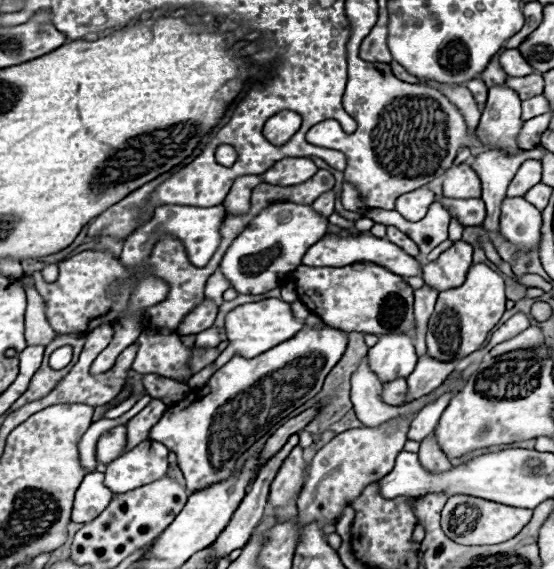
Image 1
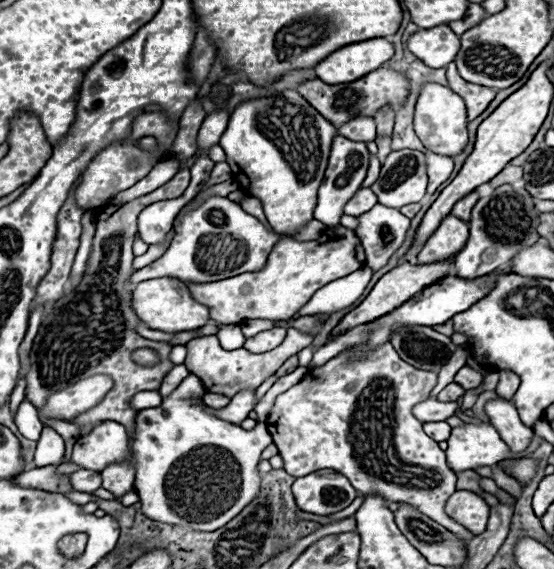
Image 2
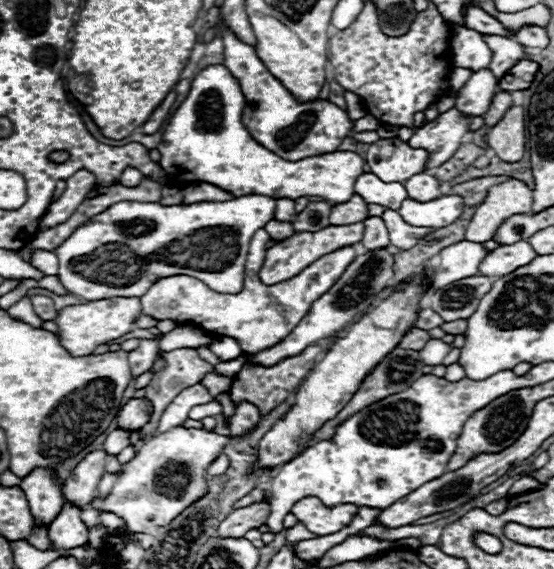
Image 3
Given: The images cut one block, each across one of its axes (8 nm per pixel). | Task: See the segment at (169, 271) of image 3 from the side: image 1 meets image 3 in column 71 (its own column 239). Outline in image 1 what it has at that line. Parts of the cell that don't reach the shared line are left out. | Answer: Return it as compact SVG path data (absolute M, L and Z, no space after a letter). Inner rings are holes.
M278 202L264 208L250 226L232 242L220 270L238 290L238 294L264 294L286 282L288 274L296 270L302 262L304 252L322 240L328 232L328 220L316 214L310 206Z

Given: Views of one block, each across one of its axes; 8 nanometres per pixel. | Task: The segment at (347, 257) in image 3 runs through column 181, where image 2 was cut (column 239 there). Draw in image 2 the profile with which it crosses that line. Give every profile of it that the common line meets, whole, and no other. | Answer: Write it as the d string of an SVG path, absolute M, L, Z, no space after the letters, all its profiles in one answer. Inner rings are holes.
M336 226L336 228L324 230L324 234L318 240L310 240L310 242L298 242L298 240L292 240L290 236L282 236L272 248L266 266L258 272L246 272L246 274L240 274L228 280L212 282L212 284L190 284L188 282L188 288L192 290L196 298L202 300L202 304L210 308L210 318L220 324L240 324L242 320L256 320L256 318L290 320L314 296L316 290L320 290L322 286L338 278L344 278L356 272L362 266L364 266L364 248L360 248L358 236L344 226Z

